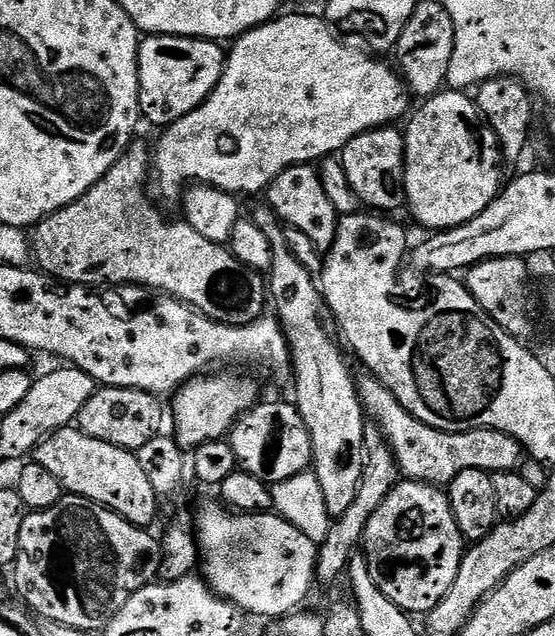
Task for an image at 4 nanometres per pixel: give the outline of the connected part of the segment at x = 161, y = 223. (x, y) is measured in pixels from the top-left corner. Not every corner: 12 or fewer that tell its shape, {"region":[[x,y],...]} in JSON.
{"region":[[135,139],[29,234],[67,285],[145,285],[247,325],[268,281],[162,217]]}

